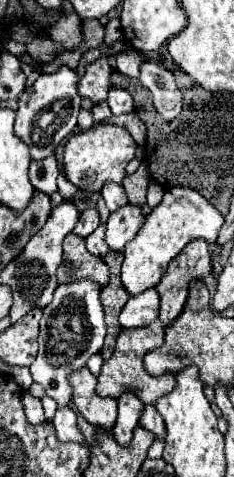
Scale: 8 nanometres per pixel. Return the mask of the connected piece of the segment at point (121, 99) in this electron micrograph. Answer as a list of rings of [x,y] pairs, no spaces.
[[[113,87],[109,91],[109,99],[107,99],[113,115],[123,115],[123,113],[131,113],[133,111],[133,99],[125,89],[117,89]]]

